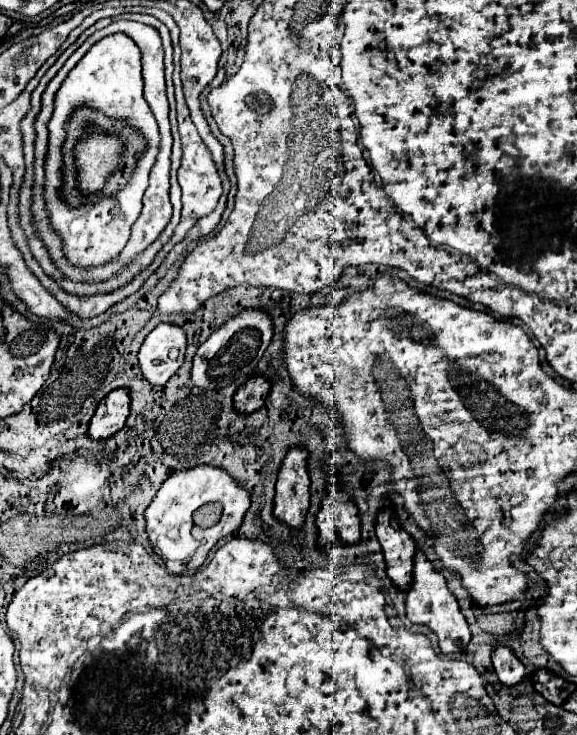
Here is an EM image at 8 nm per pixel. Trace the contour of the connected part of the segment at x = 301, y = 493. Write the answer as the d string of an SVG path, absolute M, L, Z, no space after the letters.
M292 446L286 454L276 482L274 516L294 528L304 524L310 506L310 476L308 476L308 450Z

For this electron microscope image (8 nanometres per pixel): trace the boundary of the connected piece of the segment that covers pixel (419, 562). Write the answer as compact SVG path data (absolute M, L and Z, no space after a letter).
M418 552L414 558L414 570L412 570L412 586L406 590L406 616L414 624L424 624L432 628L438 636L440 650L444 654L454 654L460 652L462 648L468 646L470 642L470 628L464 618L464 614L458 608L458 602L454 594L446 586L446 578L428 562L424 552Z

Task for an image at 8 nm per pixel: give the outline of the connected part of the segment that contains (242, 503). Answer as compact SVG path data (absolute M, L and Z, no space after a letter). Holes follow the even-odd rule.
M200 464L200 466L190 468L190 470L174 472L174 474L162 484L162 488L160 488L158 494L156 494L156 498L152 500L152 504L150 504L148 510L146 510L146 532L148 532L148 536L150 536L150 542L152 542L154 550L156 550L158 538L166 536L166 538L176 540L176 538L180 536L180 530L182 530L182 528L190 528L192 538L196 538L198 542L202 542L202 544L200 544L202 554L208 556L208 552L214 548L214 544L218 544L218 540L222 540L222 538L228 536L228 534L238 532L238 528L242 526L244 514L246 514L246 510L250 508L250 504L252 504L252 502L250 502L250 492L248 492L244 486L240 486L226 470L222 470L222 468L218 468L218 466ZM192 514L193 520L197 525L206 526L208 522L207 526L212 526L212 528L208 528L208 530L198 528L198 526L192 522Z

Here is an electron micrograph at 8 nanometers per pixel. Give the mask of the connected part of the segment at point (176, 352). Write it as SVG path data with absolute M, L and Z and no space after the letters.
M158 324L142 342L138 352L140 368L146 380L162 386L182 366L186 354L186 332L178 324Z

